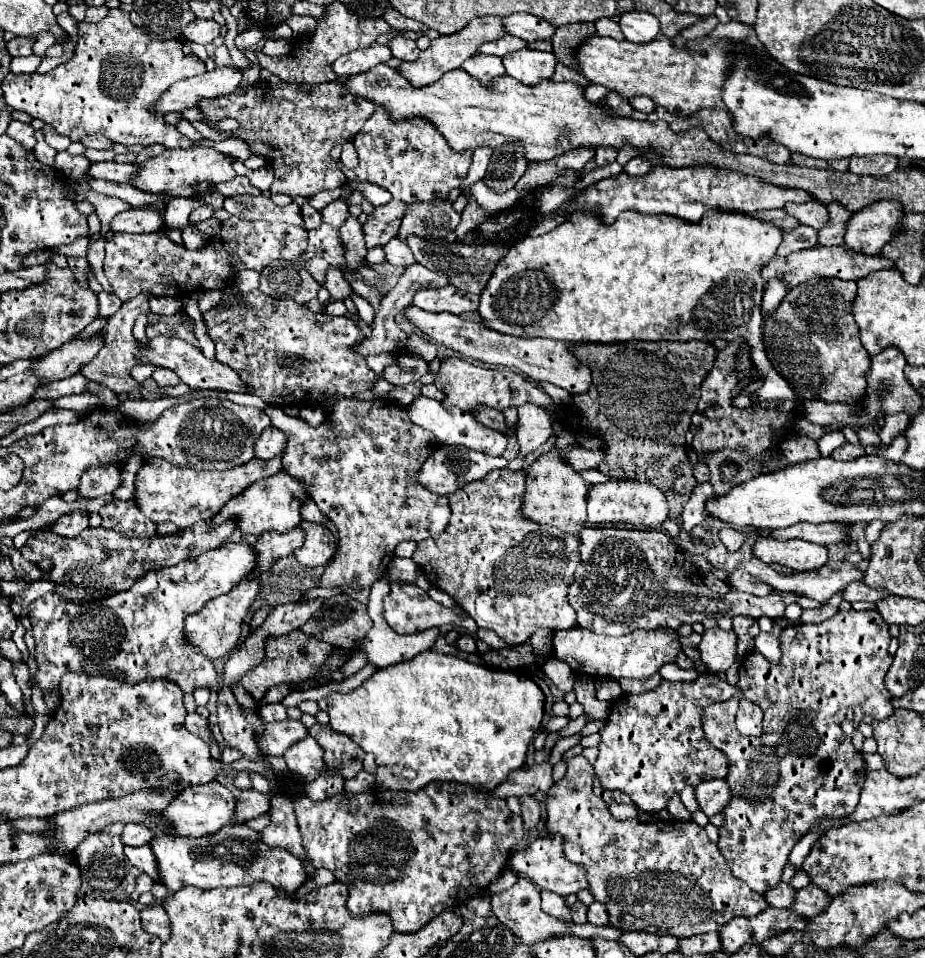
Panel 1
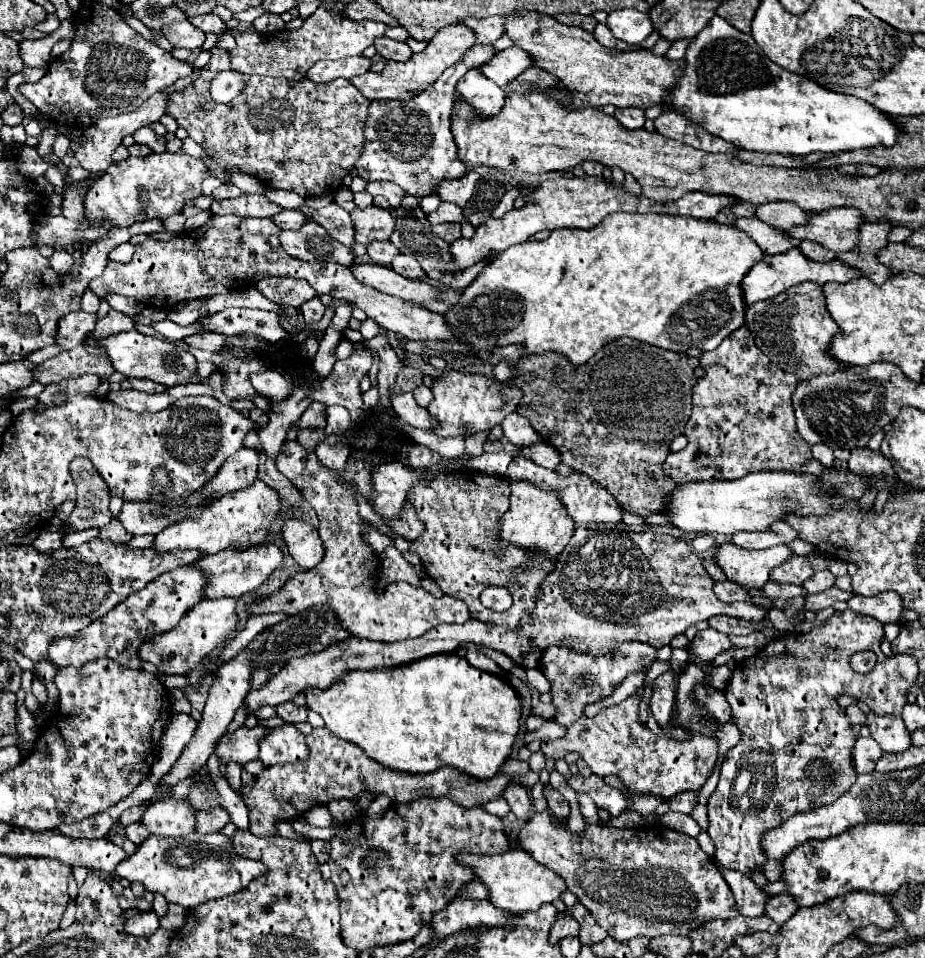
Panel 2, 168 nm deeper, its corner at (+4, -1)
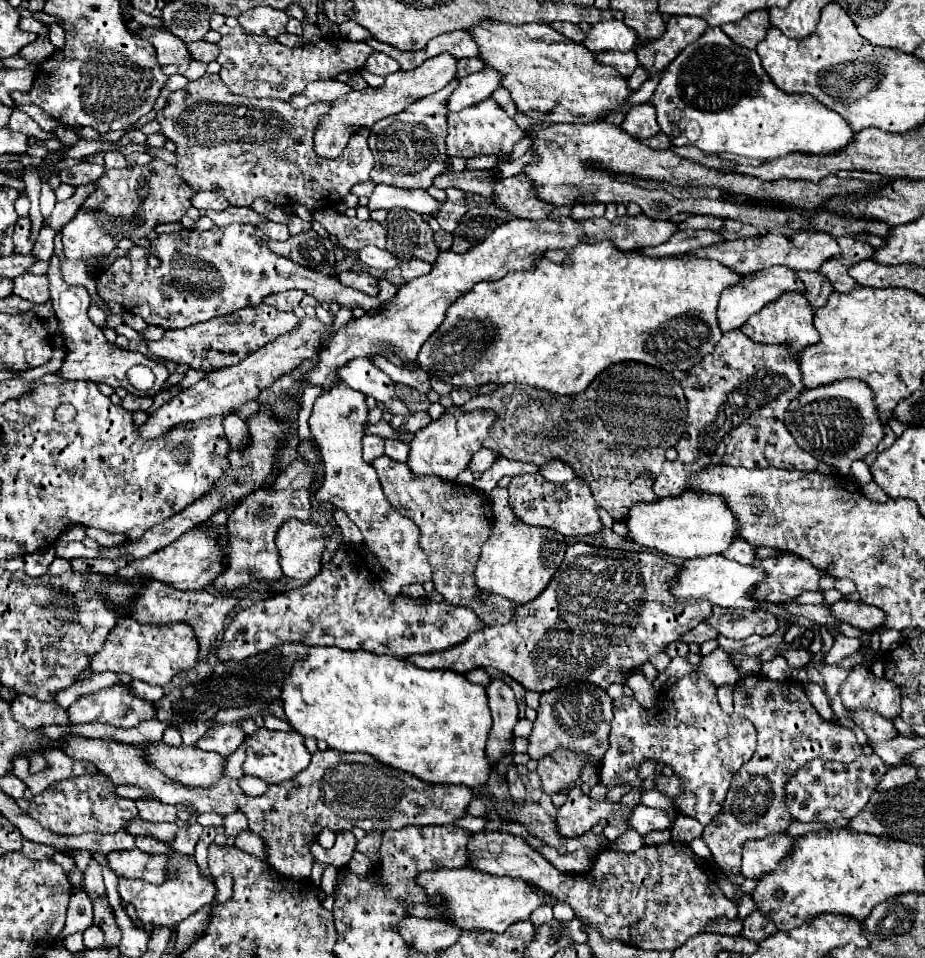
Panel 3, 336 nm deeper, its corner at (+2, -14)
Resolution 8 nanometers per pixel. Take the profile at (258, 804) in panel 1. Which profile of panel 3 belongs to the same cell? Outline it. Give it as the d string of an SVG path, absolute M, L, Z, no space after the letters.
M180 826L176 840L170 844L170 848L182 854L192 854L196 848L196 842L198 842L198 836L192 832L192 826Z

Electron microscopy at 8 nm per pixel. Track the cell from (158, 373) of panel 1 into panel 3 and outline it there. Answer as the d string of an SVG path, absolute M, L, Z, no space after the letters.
M128 394L124 400L122 400L122 406L126 408L126 410L130 410L130 412L136 412L136 410L150 410L150 406L152 406L152 398L150 396L132 396L132 394Z

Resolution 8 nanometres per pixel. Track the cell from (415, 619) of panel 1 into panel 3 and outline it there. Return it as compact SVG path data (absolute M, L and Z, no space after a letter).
M340 544L340 548L332 554L332 558L322 566L320 574L306 586L294 588L284 594L276 594L268 600L256 602L254 606L238 612L222 638L222 646L216 650L218 658L222 662L244 660L252 654L266 652L268 648L284 642L304 642L310 646L338 646L344 650L362 648L374 654L392 654L396 658L404 658L412 654L446 650L466 640L472 632L484 628L482 620L470 608L460 608L446 602L434 602L428 598L396 596L390 599L384 593L379 580L370 579L368 570L361 570L363 568L358 565L354 566L353 560L351 563L350 560L344 560L344 544Z

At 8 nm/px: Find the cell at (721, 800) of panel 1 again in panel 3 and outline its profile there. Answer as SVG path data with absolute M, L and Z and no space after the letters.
M638 804L628 818L628 824L638 834L646 836L652 830L670 830L674 826L674 818L666 810L658 810L658 808Z

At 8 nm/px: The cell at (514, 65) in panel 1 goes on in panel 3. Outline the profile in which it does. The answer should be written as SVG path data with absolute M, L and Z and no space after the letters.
M484 68L476 74L460 78L460 86L448 98L448 110L458 112L460 108L468 108L492 96L494 90L500 88L500 72L494 68Z

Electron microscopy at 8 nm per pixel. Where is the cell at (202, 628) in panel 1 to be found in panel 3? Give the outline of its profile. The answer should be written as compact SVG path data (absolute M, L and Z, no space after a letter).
M132 618L118 620L116 628L108 634L102 650L92 656L90 668L94 672L126 672L136 680L166 686L180 672L188 672L198 662L198 640L188 624L166 624L164 628L148 628Z

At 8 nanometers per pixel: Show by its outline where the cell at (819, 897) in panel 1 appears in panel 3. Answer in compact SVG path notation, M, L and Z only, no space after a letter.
M752 912L746 916L744 920L744 930L742 934L748 940L766 940L768 936L772 936L772 932L778 932L776 924L772 924L772 920L768 920L768 916L764 916L762 912Z

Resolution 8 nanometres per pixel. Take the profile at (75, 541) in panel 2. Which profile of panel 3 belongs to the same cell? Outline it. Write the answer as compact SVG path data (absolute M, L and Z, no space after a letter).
M56 558L50 566L50 574L52 576L62 576L66 572L72 572L72 562L66 560L66 558Z

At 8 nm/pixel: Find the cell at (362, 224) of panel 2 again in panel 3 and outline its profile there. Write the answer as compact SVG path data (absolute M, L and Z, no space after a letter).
M332 208L316 210L314 220L318 220L328 234L334 234L342 246L348 250L360 250L368 244L374 244L378 248L386 246L386 228L380 222L374 220L358 220L348 216L338 216L332 212Z

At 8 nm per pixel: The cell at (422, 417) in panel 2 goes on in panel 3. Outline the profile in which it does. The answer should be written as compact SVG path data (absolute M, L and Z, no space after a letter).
M354 360L358 366L358 374L356 380L352 384L354 390L364 392L366 396L374 396L380 404L384 404L384 408L392 414L392 416L408 416L410 410L402 404L402 400L396 396L394 392L394 382L380 372L380 368L376 368L370 360Z

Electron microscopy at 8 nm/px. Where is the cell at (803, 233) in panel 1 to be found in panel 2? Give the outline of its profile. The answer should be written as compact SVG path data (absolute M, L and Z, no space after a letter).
M740 217L740 219L734 221L734 227L746 231L762 247L762 251L766 251L766 253L780 253L780 251L788 251L790 247L798 247L800 245L800 241L786 237L776 227L772 229L766 223L758 223L758 219L754 219L754 217L750 217L750 219Z

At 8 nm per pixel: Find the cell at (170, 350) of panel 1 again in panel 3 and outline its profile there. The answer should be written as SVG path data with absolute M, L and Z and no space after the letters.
M56 256L50 258L50 268L48 268L48 280L50 280L50 296L52 296L52 304L54 304L54 312L60 320L60 332L64 334L64 340L66 340L66 350L68 350L68 356L62 364L62 368L58 370L60 376L64 376L66 380L92 380L92 382L104 382L104 384L110 384L114 388L118 386L124 386L130 394L148 394L148 396L154 396L158 394L162 388L164 388L164 382L156 382L152 390L148 392L140 392L130 386L128 378L126 378L126 372L130 366L134 364L143 364L149 368L153 368L157 365L157 362L140 354L140 352L130 352L130 350L124 350L124 348L118 348L114 344L110 344L102 330L92 324L92 320L86 316L86 310L90 306L90 296L88 296L88 290L80 288L80 286L68 286L62 276L60 276L60 260Z

